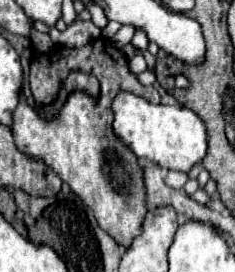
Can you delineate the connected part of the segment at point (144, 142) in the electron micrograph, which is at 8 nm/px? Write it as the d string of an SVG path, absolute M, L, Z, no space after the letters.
M120 91L112 103L114 111L114 133L140 157L160 167L188 173L196 163L200 163L208 149L206 127L202 119L188 107L152 105L146 99Z

